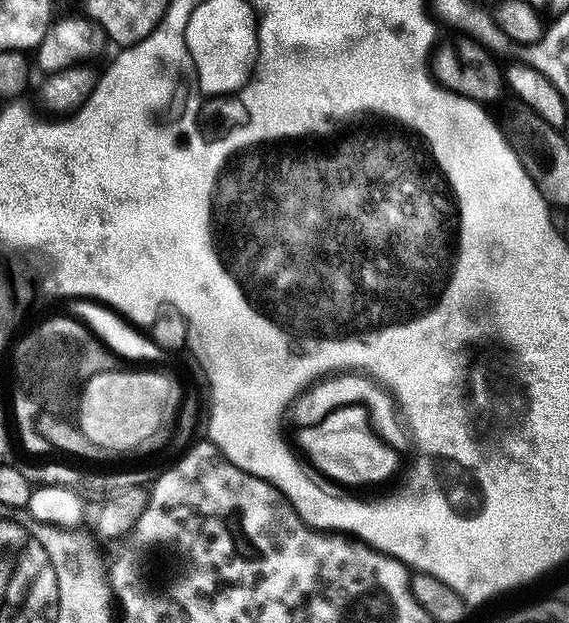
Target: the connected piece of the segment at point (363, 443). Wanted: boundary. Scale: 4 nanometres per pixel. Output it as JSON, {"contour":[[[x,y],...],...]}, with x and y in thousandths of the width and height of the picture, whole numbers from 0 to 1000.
{"contour":[[[608,644],[592,650],[591,658],[562,671],[562,677],[522,689],[522,724],[541,745],[545,737],[543,750],[554,759],[568,758],[576,769],[610,777],[615,783],[643,783],[649,777],[671,777],[689,769],[699,751],[703,726],[663,695],[654,661],[650,644]]]}

